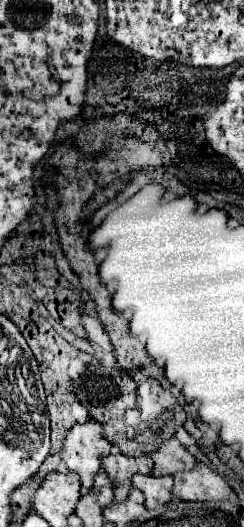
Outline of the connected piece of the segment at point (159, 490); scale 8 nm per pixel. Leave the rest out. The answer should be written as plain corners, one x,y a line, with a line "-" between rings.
133,475
131,483
143,491
145,495
145,505
147,507
155,507
155,505
163,505
167,501
173,499
171,495
171,487
173,487
173,477
171,475

